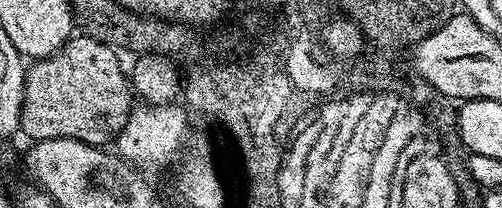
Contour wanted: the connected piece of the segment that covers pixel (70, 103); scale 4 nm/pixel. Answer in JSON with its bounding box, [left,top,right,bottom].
[18,36,132,147]

